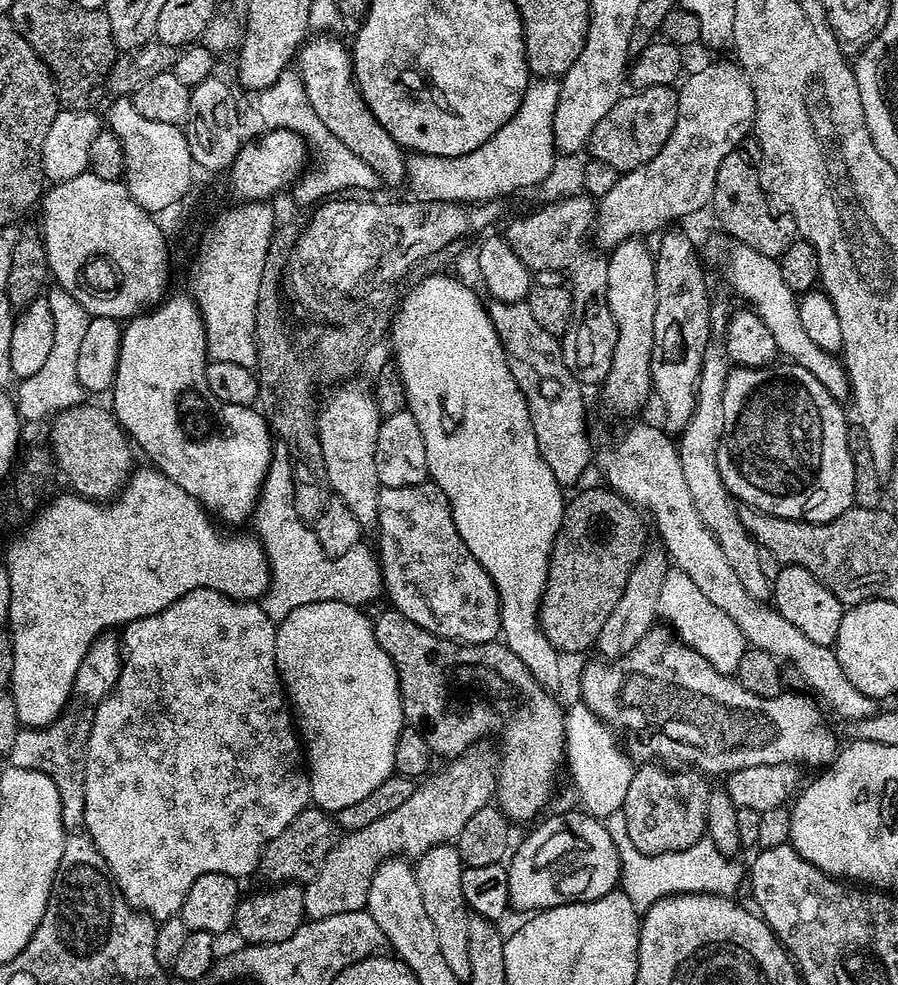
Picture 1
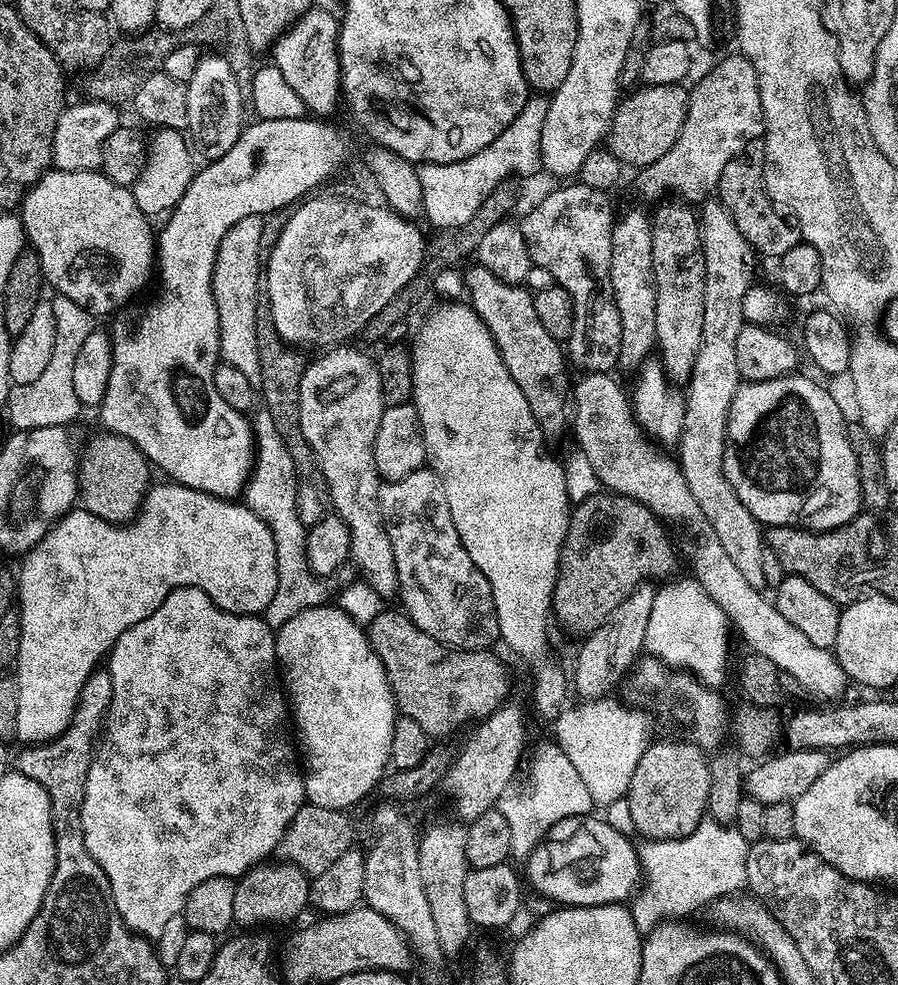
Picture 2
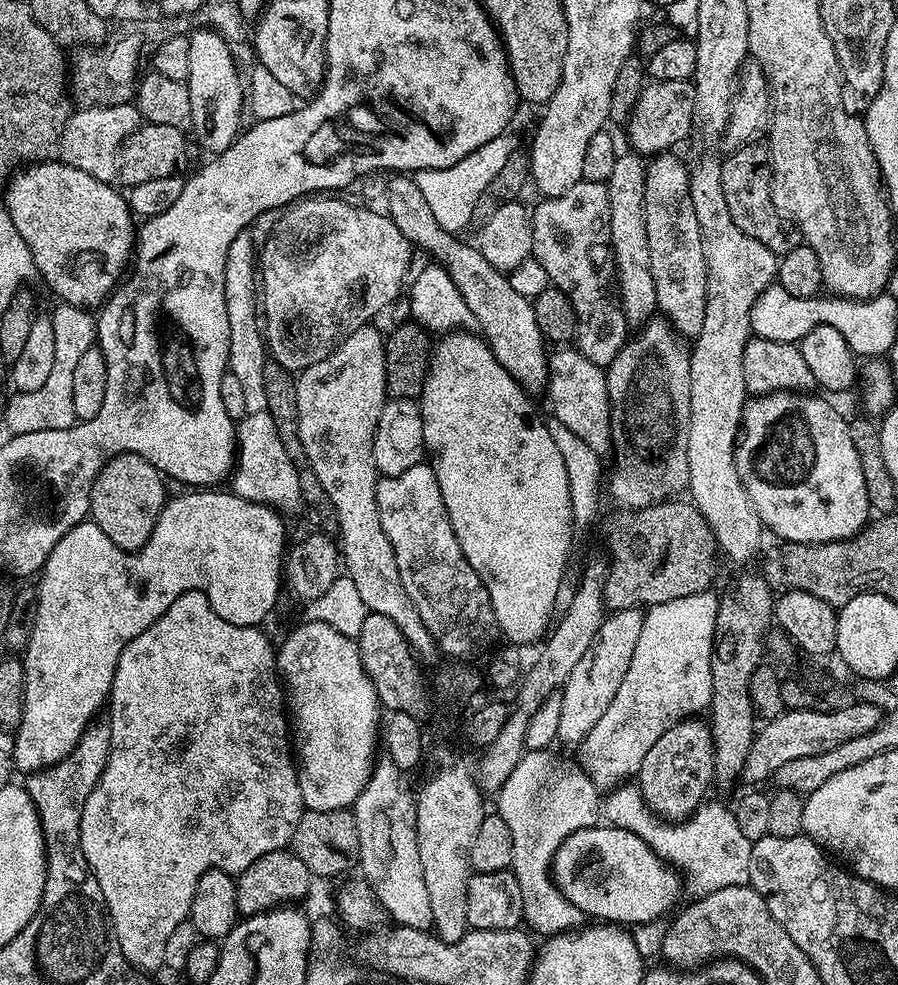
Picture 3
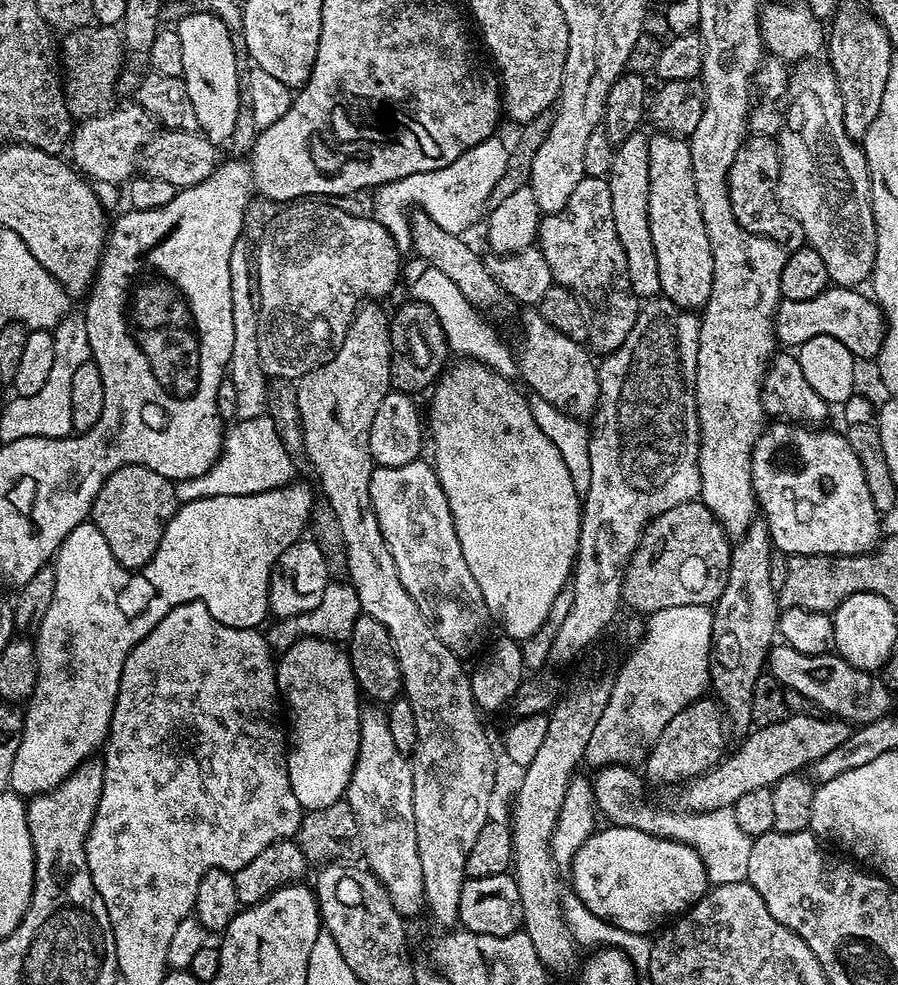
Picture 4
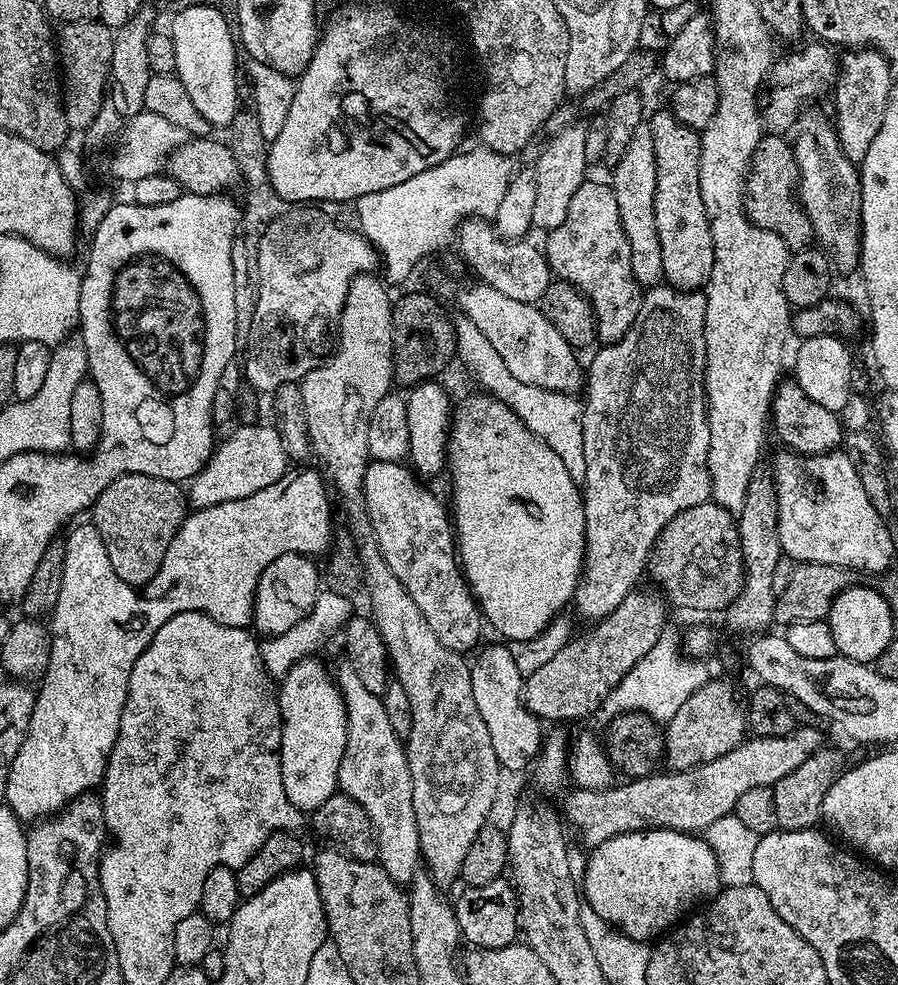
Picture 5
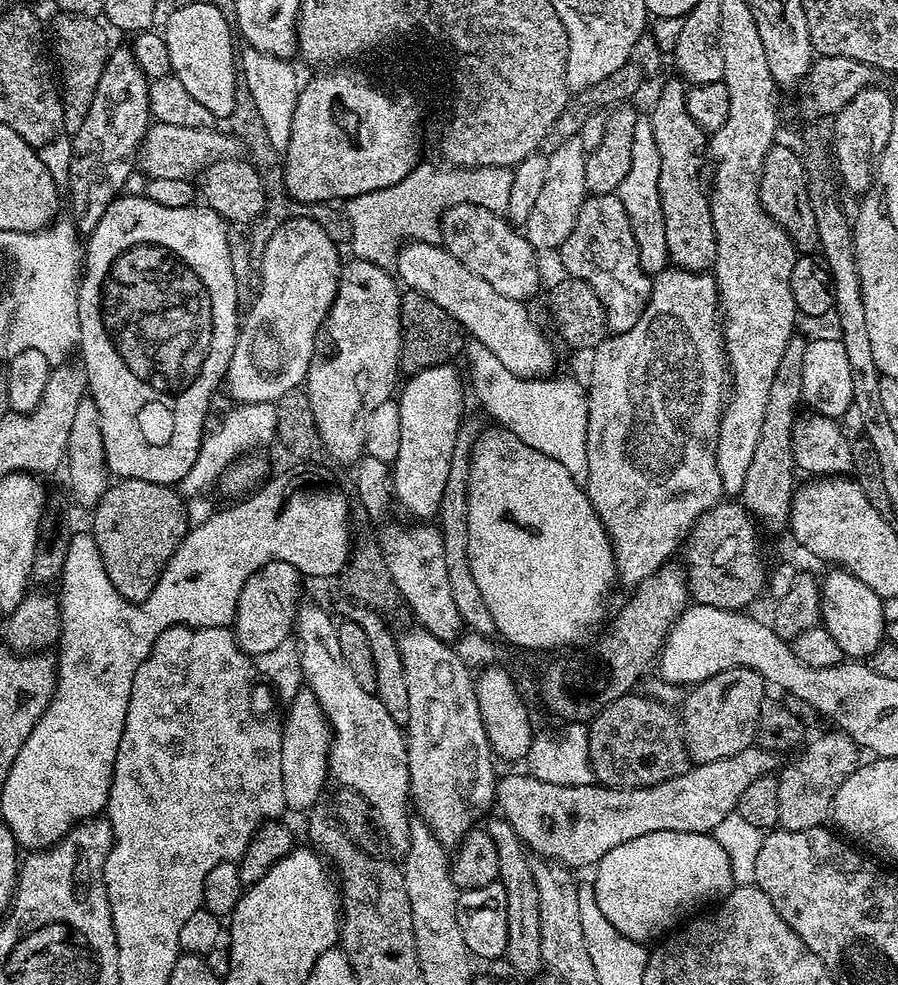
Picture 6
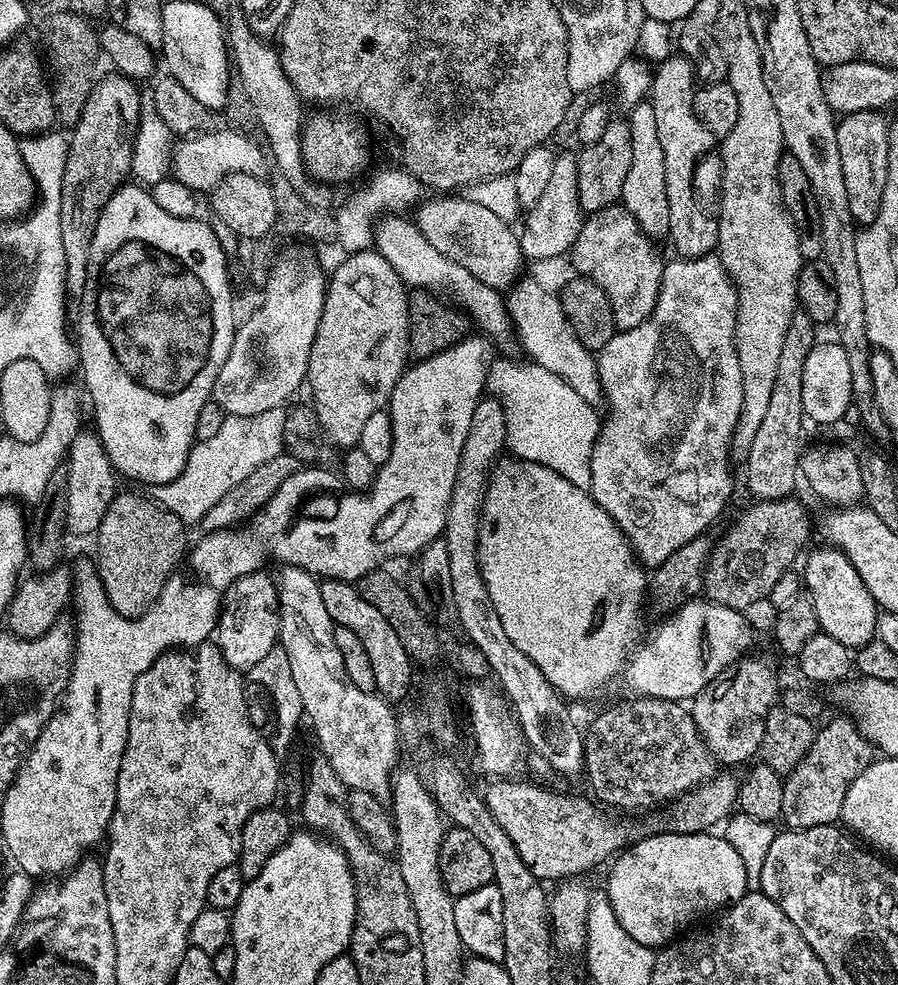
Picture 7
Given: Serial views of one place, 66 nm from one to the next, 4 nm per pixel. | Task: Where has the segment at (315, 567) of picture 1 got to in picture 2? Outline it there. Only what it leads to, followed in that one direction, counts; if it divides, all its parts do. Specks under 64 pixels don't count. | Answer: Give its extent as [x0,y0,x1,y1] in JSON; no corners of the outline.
[242,409,327,630]

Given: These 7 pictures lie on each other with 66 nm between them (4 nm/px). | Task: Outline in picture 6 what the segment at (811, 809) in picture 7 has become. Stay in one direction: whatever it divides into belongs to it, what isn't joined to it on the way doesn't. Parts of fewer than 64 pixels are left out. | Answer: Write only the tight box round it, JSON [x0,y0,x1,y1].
[778,731,862,832]

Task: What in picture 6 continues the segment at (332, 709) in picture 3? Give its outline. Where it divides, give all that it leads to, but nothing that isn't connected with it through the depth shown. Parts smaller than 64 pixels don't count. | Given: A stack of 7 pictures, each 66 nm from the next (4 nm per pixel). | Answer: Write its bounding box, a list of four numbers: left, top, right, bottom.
[282,690,330,814]

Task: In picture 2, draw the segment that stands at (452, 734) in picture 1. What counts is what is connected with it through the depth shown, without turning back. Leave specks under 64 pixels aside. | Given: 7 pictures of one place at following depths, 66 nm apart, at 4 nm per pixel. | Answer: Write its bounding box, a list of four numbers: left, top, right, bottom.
[366,610,509,738]

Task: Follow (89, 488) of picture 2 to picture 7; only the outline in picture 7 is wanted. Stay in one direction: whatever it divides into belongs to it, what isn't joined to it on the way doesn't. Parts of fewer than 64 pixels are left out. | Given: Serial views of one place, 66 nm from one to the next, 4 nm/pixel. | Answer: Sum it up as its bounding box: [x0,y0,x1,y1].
[94,491,190,618]

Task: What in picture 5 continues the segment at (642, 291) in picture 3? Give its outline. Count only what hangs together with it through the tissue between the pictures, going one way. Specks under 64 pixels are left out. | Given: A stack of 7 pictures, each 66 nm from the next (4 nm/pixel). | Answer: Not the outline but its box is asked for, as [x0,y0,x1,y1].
[610,123,665,289]

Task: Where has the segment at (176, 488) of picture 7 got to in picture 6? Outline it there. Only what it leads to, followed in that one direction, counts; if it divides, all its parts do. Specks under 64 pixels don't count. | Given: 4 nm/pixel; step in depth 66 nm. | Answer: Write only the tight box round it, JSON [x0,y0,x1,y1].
[179,403,277,498]

